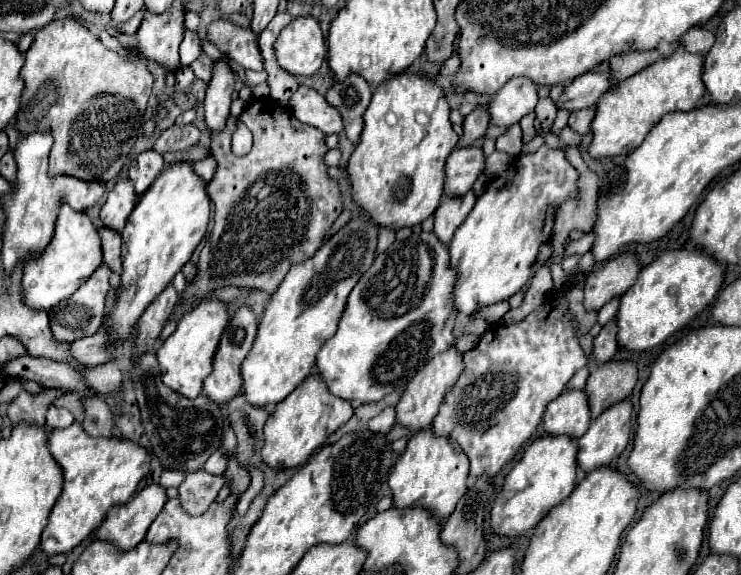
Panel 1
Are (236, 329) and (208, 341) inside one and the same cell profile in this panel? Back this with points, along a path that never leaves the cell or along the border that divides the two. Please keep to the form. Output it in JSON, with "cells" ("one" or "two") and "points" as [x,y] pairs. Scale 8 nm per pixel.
{"cells":"two","points":[[203,393],[204,379],[212,372],[214,353],[218,348],[224,329],[226,329],[226,325],[229,323],[230,315]]}

